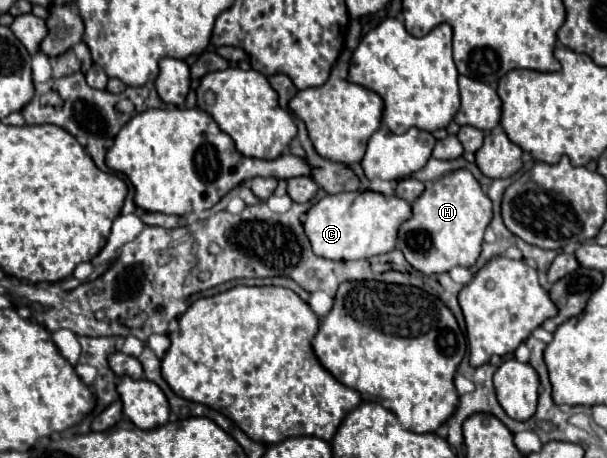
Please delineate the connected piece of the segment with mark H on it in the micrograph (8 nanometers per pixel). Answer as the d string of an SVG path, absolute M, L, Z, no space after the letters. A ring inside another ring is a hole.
M458 169L430 183L412 203L412 217L400 225L396 249L424 275L446 273L456 265L472 267L480 255L484 229L490 219L492 201L468 169Z

